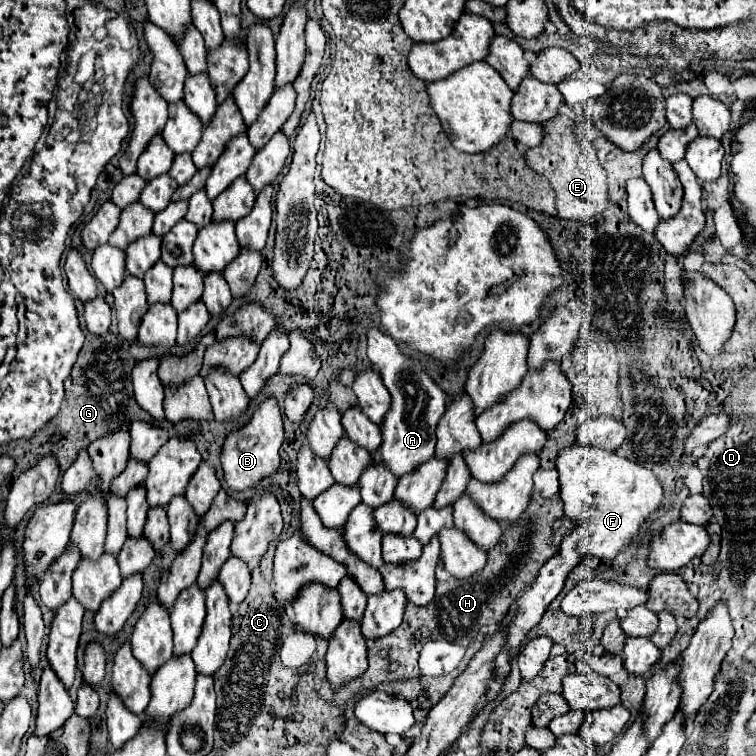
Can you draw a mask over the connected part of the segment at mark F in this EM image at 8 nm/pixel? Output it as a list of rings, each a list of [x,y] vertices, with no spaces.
[[[575,443],[569,449],[561,449],[555,469],[559,471],[559,495],[565,503],[567,517],[573,523],[587,521],[587,549],[601,559],[613,559],[639,533],[663,499],[663,487],[649,469],[589,445]]]

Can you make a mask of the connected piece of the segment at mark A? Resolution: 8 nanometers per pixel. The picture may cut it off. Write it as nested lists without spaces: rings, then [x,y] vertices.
[[[377,327],[367,329],[367,357],[371,359],[373,367],[381,373],[381,379],[387,391],[391,393],[391,409],[387,411],[387,417],[383,419],[381,425],[383,443],[379,447],[379,453],[381,459],[391,469],[391,473],[401,477],[433,457],[437,443],[435,429],[437,421],[443,415],[443,409],[447,407],[445,405],[447,395],[439,387],[439,383],[431,379],[421,361],[401,353],[399,345]]]

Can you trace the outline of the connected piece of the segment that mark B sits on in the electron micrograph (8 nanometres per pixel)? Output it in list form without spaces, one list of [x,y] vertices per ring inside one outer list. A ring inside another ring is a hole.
[[[267,397],[253,413],[251,421],[237,431],[231,431],[221,447],[221,465],[225,471],[225,481],[231,489],[243,491],[255,487],[261,479],[277,473],[279,467],[279,449],[283,445],[283,421],[277,399]]]

